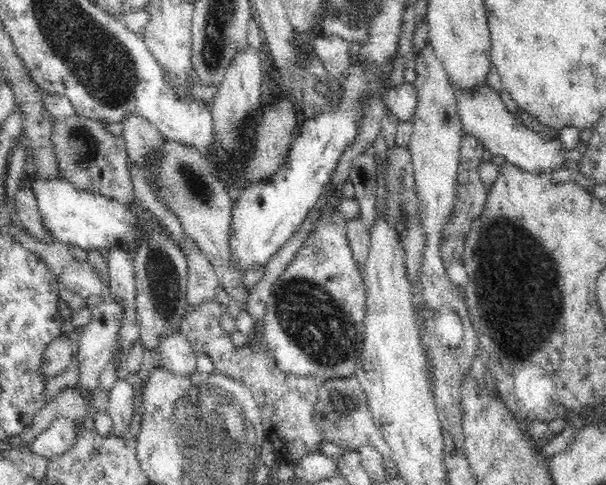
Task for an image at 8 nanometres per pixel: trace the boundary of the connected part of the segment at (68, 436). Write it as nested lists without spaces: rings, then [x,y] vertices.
[[[57,418],[51,426],[26,444],[27,449],[49,460],[74,446],[75,431],[71,421]]]

